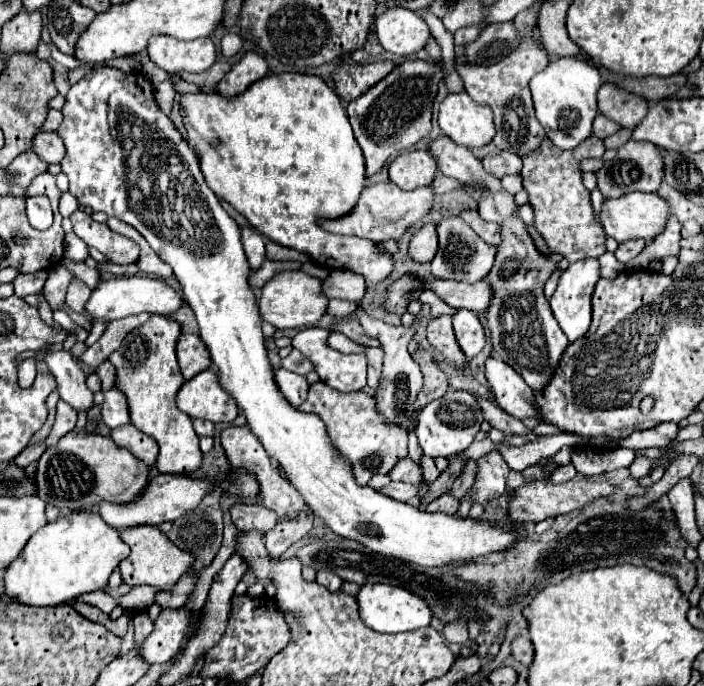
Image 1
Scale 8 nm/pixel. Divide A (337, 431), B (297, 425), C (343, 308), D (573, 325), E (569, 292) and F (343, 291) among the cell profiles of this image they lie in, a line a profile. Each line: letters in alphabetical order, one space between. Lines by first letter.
A
B
C
D E
F

